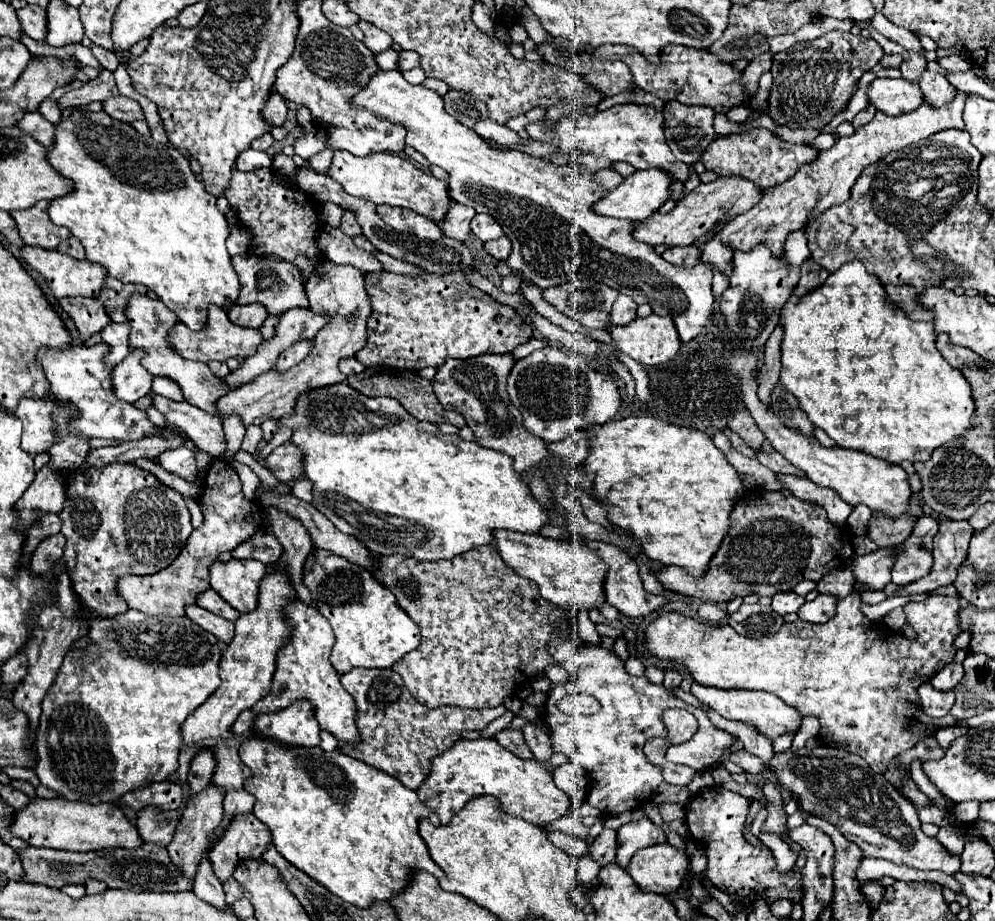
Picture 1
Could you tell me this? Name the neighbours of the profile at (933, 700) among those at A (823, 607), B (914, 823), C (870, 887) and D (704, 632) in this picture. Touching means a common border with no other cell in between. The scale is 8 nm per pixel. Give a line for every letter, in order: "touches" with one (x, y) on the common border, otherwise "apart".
A: apart
B: apart
C: apart
D: touches (917, 694)

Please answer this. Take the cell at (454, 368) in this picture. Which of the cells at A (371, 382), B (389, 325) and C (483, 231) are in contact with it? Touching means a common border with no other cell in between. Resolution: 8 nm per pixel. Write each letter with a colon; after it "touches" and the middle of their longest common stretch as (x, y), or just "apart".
A: touches (444, 406)
B: touches (473, 356)
C: apart

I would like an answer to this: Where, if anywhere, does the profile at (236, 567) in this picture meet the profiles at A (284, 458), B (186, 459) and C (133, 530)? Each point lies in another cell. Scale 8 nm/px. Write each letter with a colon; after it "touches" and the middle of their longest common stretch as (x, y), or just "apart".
A: apart
B: apart
C: apart

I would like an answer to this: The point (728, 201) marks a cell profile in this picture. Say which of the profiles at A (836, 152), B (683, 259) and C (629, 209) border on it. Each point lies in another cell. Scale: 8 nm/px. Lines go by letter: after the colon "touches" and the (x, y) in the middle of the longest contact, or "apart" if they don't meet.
A: touches (727, 216)
B: touches (680, 245)
C: touches (648, 216)

